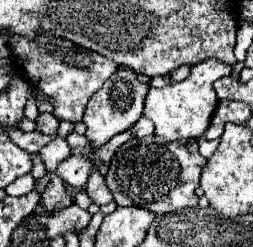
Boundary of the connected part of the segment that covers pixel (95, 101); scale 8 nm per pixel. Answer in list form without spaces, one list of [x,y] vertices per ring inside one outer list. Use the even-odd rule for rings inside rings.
[[[120,69],[116,71],[98,93],[90,97],[90,103],[84,109],[84,125],[86,125],[86,139],[88,143],[98,149],[104,143],[108,143],[114,135],[128,131],[140,117],[142,117],[142,107],[144,107],[144,97],[148,93],[148,85],[140,83],[136,73],[130,69]]]

